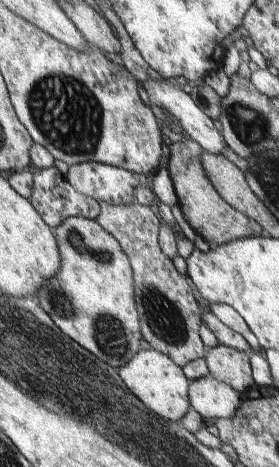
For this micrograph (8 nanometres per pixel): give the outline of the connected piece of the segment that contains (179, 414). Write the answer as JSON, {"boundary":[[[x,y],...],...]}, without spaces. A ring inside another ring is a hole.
{"boundary":[[[153,348],[141,350],[131,363],[120,367],[119,370],[127,387],[130,387],[130,390],[157,415],[163,416],[171,422],[181,422],[181,419],[187,415],[189,406],[191,406],[190,387],[192,381],[187,377],[183,368],[175,363],[174,359],[171,359],[170,355],[165,355],[162,351]]]}

